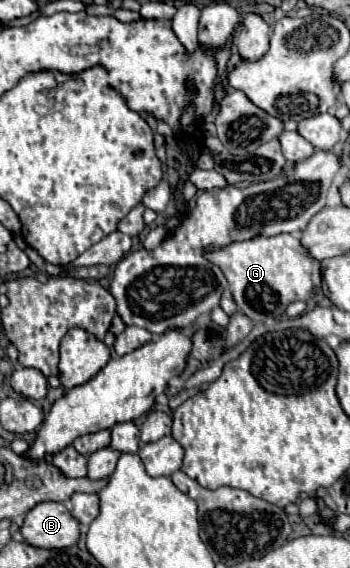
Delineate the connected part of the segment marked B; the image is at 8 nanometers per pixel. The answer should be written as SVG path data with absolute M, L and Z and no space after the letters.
M39 503L35 505L21 525L21 533L27 543L43 549L65 549L79 541L79 521L63 503Z

